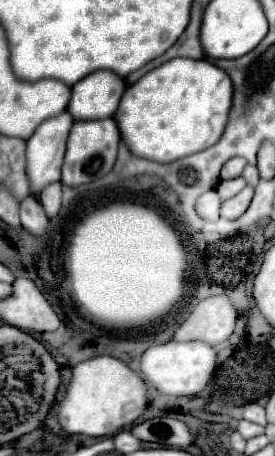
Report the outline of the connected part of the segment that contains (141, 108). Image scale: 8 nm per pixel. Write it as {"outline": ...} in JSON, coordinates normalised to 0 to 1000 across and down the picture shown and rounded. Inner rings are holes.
{"outline":[[[633,127],[458,193],[422,263],[495,342],[611,360],[778,320],[822,281],[836,224],[844,180],[807,149],[756,132]]]}

